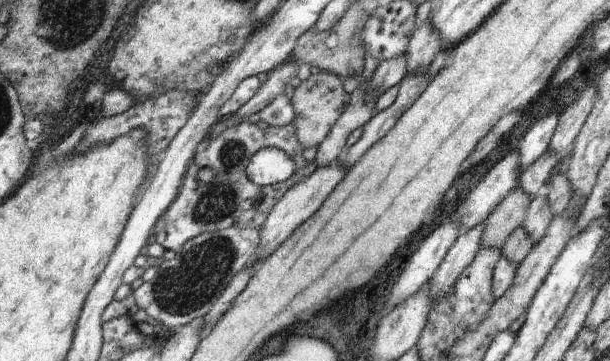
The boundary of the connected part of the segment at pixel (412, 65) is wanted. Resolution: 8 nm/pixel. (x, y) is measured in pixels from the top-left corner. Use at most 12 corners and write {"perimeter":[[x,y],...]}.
{"perimeter":[[431,19],[413,31],[406,73],[426,71],[439,52]]}

